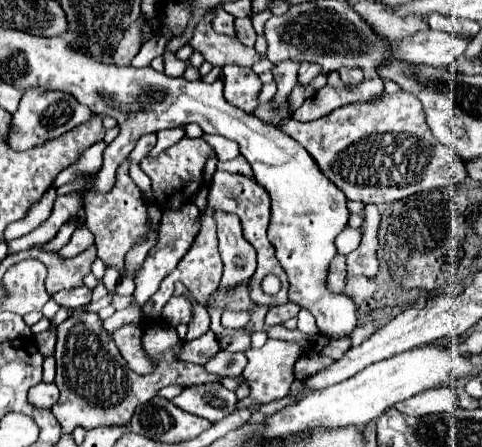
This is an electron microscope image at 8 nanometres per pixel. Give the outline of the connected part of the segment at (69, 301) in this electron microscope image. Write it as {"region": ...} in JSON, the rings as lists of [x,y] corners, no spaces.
{"region":[[[78,286],[74,290],[62,290],[62,292],[56,292],[52,298],[68,308],[68,310],[74,310],[74,308],[84,308],[90,304],[90,296],[92,296],[92,290],[86,288],[86,286]]]}

